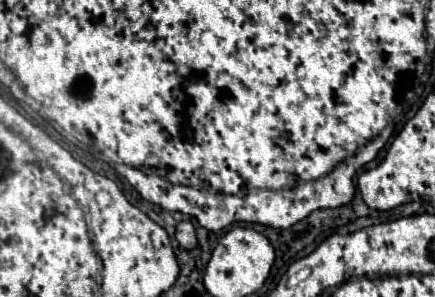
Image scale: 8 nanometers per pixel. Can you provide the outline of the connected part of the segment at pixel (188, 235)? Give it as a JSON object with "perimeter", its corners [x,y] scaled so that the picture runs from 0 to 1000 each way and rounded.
{"perimeter":[[[421,741],[421,747],[411,747],[407,754],[407,815],[421,828],[421,835],[430,835],[430,842],[439,842],[439,835],[448,835],[448,822],[453,822],[453,801],[448,801],[448,768],[444,768],[444,754],[434,747],[434,741]]]}

